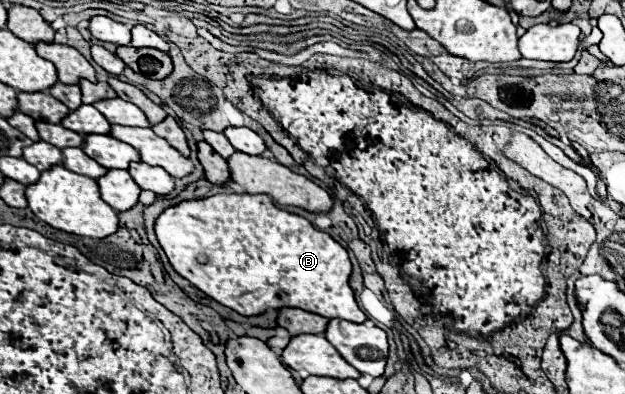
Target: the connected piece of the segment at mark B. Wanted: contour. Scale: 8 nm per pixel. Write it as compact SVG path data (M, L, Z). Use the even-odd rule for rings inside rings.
M221 193L209 199L183 201L177 207L165 209L157 217L155 233L169 263L181 277L213 301L233 309L239 315L251 317L269 309L297 307L325 319L345 319L351 323L363 323L367 319L367 315L357 307L353 289L349 287L353 267L345 247L333 241L327 233L315 229L305 217L275 207L267 195ZM199 253L207 255L205 265L197 261Z

